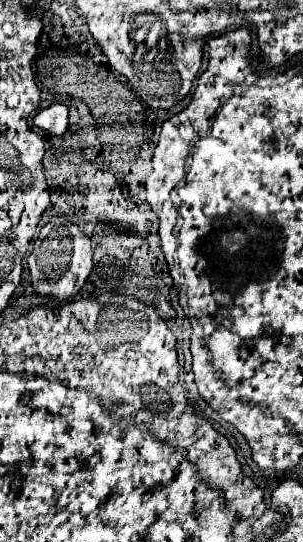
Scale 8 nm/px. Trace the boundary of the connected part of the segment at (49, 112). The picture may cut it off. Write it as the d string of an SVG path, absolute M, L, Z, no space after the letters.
M54 103L38 111L34 117L34 127L44 129L52 135L64 135L68 129L68 107L62 103Z

